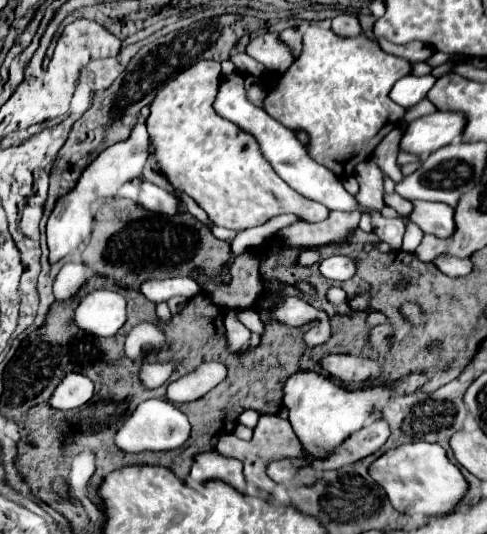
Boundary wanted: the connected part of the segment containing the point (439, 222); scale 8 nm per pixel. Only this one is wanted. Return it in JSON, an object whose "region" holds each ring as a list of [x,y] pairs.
{"region":[[[413,202],[413,212],[409,218],[425,232],[439,238],[453,236],[455,232],[455,220],[453,220],[453,208],[439,202]]]}

